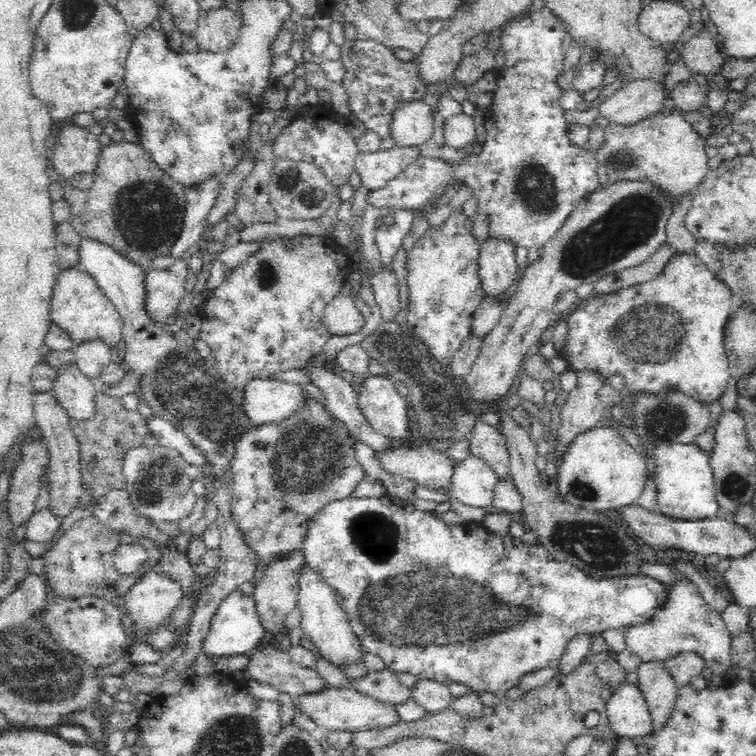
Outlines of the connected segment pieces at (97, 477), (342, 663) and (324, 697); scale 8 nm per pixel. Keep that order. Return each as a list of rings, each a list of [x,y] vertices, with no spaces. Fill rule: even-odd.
[[[98,391],[93,401],[94,412],[89,419],[69,418],[69,423],[79,446],[84,484],[91,488],[95,501],[112,490],[126,489],[127,481],[123,474],[125,454],[130,449],[142,446],[149,430],[147,419],[138,410],[127,409],[121,397],[106,396]]]
[[[309,566],[300,578],[296,608],[300,612],[299,627],[302,628],[303,634],[310,638],[310,642],[316,646],[316,653],[326,664],[332,664],[341,671],[366,664],[367,650],[354,631],[346,611],[340,605],[336,592],[321,574],[314,572]]]
[[[330,688],[320,695],[309,695],[306,697],[295,697],[297,705],[302,712],[306,713],[313,722],[326,730],[348,730],[356,733],[363,731],[384,731],[396,727],[402,721],[394,704],[376,699],[370,694],[365,694],[350,688]]]

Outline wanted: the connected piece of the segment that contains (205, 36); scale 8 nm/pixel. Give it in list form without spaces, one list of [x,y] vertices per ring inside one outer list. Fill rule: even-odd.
[[[223,4],[203,11],[195,36],[198,45],[208,51],[228,48],[237,37],[242,21],[238,10]]]

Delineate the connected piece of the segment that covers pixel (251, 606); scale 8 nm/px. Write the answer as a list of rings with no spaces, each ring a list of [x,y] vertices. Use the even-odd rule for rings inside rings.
[[[234,591],[234,594],[230,594],[216,612],[210,630],[201,642],[200,650],[209,656],[250,654],[267,644],[267,633],[266,627],[262,625],[262,617],[260,617],[255,600],[244,598],[239,592]]]

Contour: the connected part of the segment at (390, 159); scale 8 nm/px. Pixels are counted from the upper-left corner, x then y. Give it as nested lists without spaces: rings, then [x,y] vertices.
[[[400,147],[378,152],[360,152],[356,158],[357,175],[369,191],[385,188],[419,157],[419,147]]]

